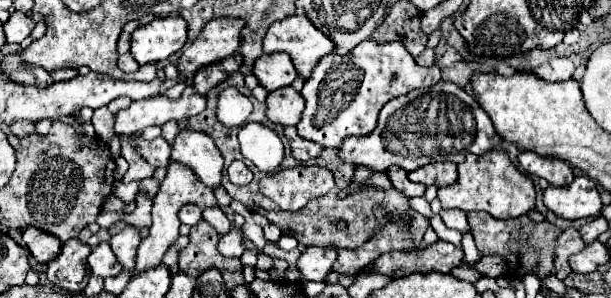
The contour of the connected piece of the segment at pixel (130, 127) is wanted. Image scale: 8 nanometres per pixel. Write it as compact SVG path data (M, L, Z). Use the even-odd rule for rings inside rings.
M191 85L185 87L179 99L165 95L133 101L129 109L115 115L115 133L131 135L151 125L165 125L167 121L183 123L205 109L205 95L199 95Z

